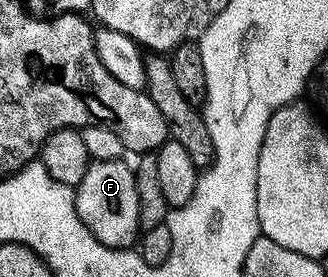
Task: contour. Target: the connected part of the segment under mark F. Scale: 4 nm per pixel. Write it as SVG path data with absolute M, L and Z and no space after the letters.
M123 159L118 161L92 161L89 171L85 171L85 179L81 179L81 183L74 186L75 206L81 223L85 223L85 227L89 227L89 231L102 245L114 249L131 249L141 236L135 171L130 164L126 165L125 162L126 160Z

